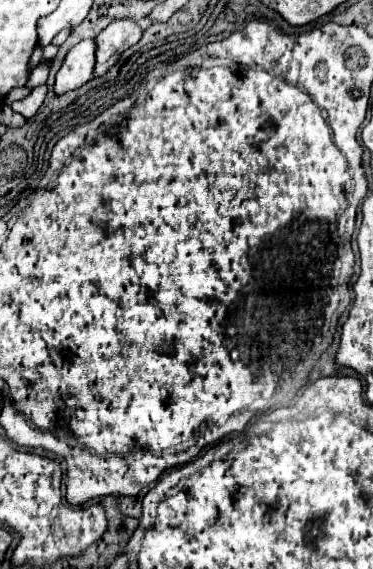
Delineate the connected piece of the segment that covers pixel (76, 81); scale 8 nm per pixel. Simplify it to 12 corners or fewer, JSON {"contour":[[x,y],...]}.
{"contour":[[95,38],[75,44],[57,72],[55,94],[81,88],[95,68]]}

